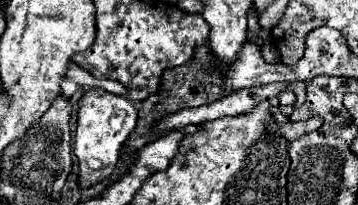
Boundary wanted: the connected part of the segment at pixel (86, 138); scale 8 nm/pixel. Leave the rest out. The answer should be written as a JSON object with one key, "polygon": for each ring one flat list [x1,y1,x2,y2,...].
{"polygon":[[93,88,87,92,79,102,79,116,77,116,77,132,75,132,75,156,79,158,79,178,77,184,81,188,95,186,97,182,111,176,117,160,119,150,129,132,135,128,137,122,137,110,131,100,125,96,109,94,105,90]]}

